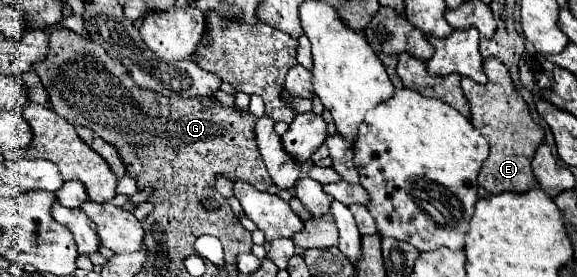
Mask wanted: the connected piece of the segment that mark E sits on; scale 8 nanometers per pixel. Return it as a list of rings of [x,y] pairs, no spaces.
[[[494,57],[484,59],[484,73],[488,77],[486,85],[478,85],[470,77],[462,77],[462,91],[470,103],[470,113],[472,113],[470,121],[474,123],[474,127],[482,131],[482,135],[490,143],[490,155],[480,169],[478,183],[488,193],[530,191],[536,187],[536,177],[532,173],[530,163],[536,147],[544,139],[544,129],[538,123],[534,123],[526,101],[516,93],[510,73],[500,59]]]

